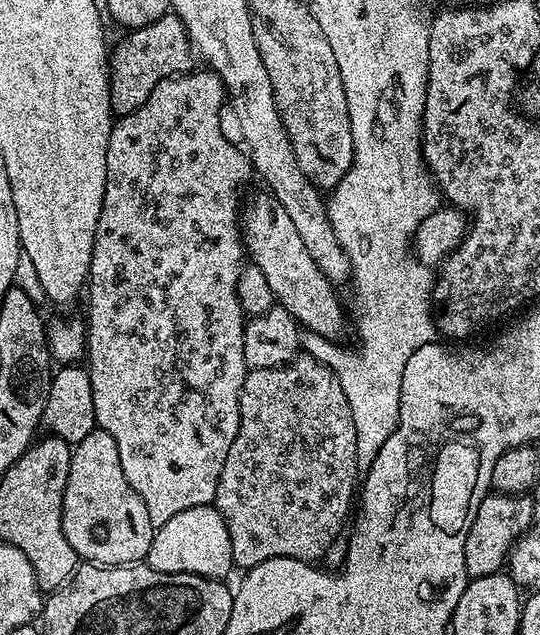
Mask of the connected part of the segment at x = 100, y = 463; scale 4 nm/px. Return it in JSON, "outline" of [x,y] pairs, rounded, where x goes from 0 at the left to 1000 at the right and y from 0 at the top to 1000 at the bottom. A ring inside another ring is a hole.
{"outline":[[[178,672],[135,702],[126,754],[115,775],[115,828],[119,849],[126,849],[133,868],[154,885],[198,893],[246,890],[274,874],[289,828],[281,817],[274,817],[274,798],[267,798],[267,786],[244,773],[244,761],[237,761],[237,748],[230,748],[230,735],[222,735],[222,710],[215,710],[215,691],[207,691],[200,679]]]}

